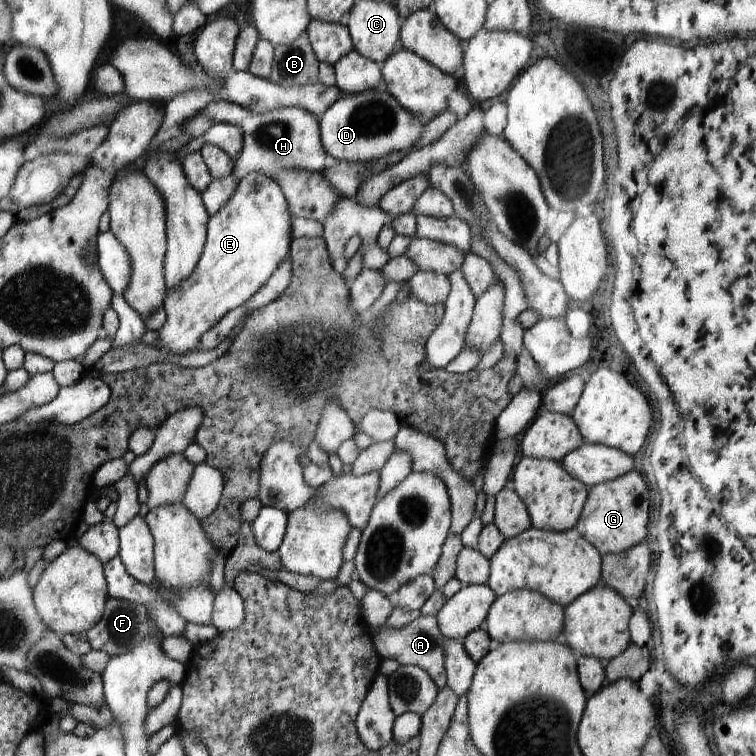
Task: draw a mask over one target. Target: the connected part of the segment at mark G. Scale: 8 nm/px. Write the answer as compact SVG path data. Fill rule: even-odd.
M633 468L620 478L614 478L614 480L589 488L575 528L601 555L626 552L647 540L646 525L649 508L648 486L640 473Z

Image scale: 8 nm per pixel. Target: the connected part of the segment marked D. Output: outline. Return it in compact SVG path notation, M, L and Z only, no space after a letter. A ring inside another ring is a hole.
M383 86L342 95L318 119L325 152L336 160L348 162L373 162L390 152L408 153L420 140L427 121L404 110Z

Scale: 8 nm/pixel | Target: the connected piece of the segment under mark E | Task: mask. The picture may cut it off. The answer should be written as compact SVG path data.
M250 172L240 179L234 194L226 202L226 206L211 216L207 222L207 239L204 250L195 266L194 272L180 282L176 290L168 290L162 308L166 310L166 322L158 330L154 346L166 353L184 354L200 350L201 336L216 326L225 314L242 306L256 294L268 278L276 272L276 268L286 260L291 249L291 216L286 197L279 184L265 174Z

